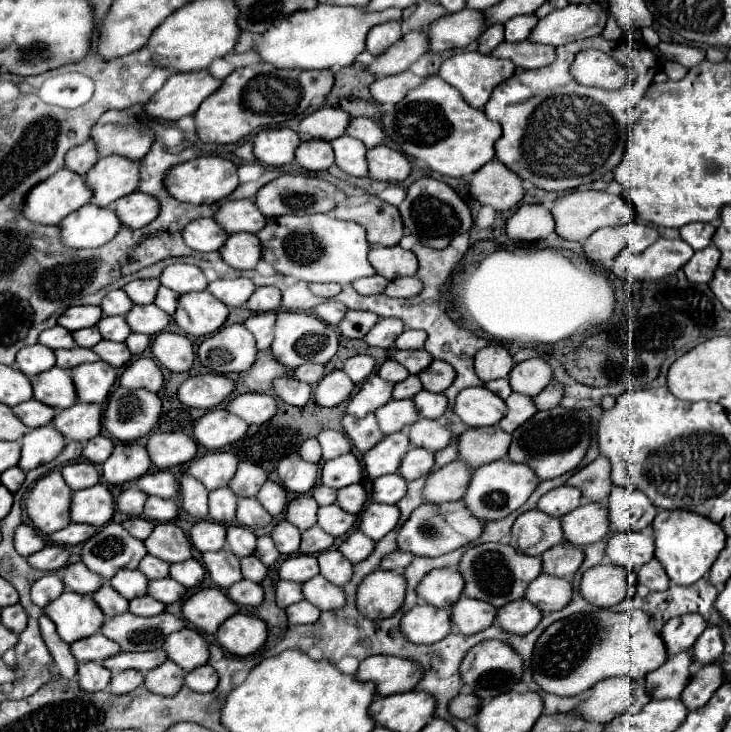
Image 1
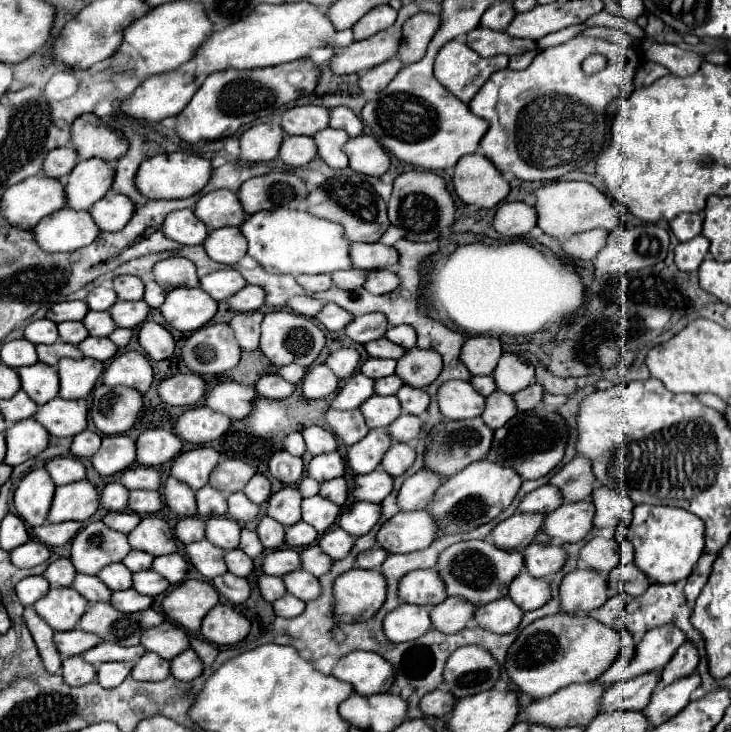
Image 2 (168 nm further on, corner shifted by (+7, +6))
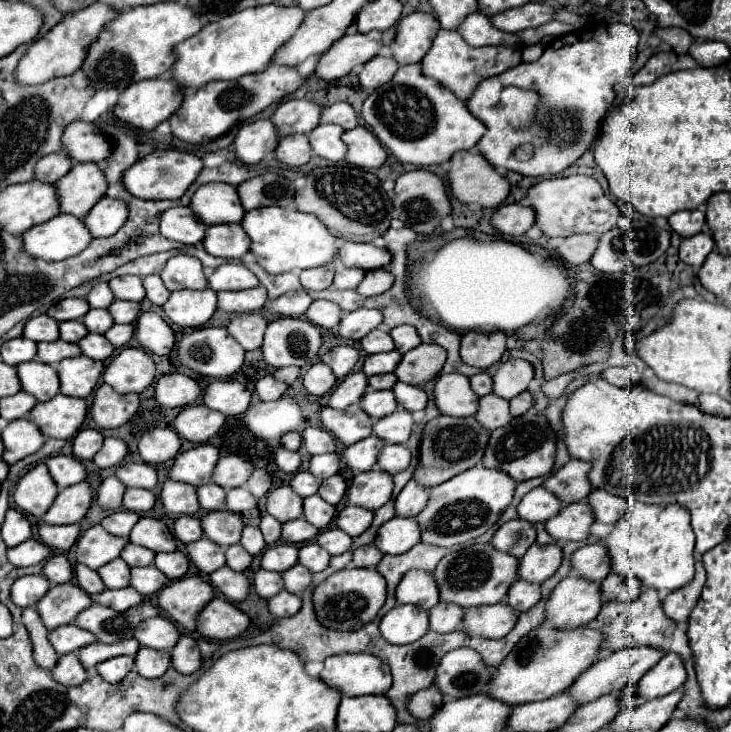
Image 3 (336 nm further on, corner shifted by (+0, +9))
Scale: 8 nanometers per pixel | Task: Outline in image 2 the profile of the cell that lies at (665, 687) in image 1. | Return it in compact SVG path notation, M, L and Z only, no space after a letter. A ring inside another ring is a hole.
M644 673L624 683L612 685L608 691L604 691L604 701L600 701L600 713L614 713L626 709L642 711L648 705L650 695L658 685L658 681L660 681L658 673Z

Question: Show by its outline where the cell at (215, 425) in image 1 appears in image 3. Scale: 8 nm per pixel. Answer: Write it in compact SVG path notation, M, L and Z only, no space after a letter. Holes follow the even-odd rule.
M195 404L183 408L175 418L173 426L181 438L203 444L211 440L221 430L223 424L225 424L225 416L221 412L215 412L205 404Z

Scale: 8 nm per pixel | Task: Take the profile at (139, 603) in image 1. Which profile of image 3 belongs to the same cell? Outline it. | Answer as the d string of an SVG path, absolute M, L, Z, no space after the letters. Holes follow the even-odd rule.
M119 588L119 590L105 590L103 594L91 596L93 602L99 602L103 606L111 606L113 610L127 610L131 606L139 606L143 602L143 594L139 594L135 588Z

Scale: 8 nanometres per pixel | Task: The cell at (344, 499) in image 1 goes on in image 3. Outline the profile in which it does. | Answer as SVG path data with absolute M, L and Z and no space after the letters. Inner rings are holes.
M335 474L327 480L321 482L319 486L319 496L323 500L327 500L329 504L339 504L341 498L345 496L345 490L347 490L347 484L345 484L345 478L341 474Z

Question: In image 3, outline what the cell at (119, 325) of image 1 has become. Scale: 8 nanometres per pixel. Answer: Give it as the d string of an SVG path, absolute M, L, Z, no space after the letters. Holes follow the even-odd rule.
M89 310L83 318L83 324L87 326L89 332L105 334L113 326L113 318L111 318L109 310Z

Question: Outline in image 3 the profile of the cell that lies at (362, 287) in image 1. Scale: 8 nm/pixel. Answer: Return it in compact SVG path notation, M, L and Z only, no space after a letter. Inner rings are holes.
M343 268L335 274L335 282L333 286L339 288L339 290L345 290L345 288L355 288L359 286L359 282L365 278L365 272L359 270L359 268Z

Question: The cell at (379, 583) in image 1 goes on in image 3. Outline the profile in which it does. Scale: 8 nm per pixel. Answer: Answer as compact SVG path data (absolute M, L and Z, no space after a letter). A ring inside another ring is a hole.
M345 568L341 572L331 574L323 584L319 584L313 592L313 604L317 618L323 626L333 630L357 630L359 626L371 622L387 598L387 582L375 568Z

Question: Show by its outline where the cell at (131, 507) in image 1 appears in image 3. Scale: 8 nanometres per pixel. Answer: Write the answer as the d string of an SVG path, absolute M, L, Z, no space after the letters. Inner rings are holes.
M109 476L103 480L103 484L97 490L97 502L105 510L121 510L123 494L125 494L123 482L119 482L115 476Z

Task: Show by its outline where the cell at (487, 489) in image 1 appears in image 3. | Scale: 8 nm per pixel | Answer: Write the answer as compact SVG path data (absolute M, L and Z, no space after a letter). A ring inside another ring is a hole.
M483 464L465 470L463 474L451 478L451 482L443 482L429 490L429 502L425 510L417 516L421 526L421 540L433 546L451 548L457 544L465 544L485 534L499 516L509 508L517 482L503 470L485 468Z

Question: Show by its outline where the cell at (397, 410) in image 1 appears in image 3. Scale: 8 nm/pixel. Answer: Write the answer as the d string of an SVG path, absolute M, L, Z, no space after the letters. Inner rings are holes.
M391 390L367 392L361 398L361 406L373 420L379 420L379 418L385 418L397 410L397 400L395 400L395 394Z

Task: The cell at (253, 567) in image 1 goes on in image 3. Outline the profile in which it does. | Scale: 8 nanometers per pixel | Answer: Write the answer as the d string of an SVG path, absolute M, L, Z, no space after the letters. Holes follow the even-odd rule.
M241 544L229 546L227 552L225 552L225 556L227 556L227 566L233 568L233 570L237 570L237 572L247 570L249 564L251 564L251 560L253 560L251 554L247 554L247 550L243 550Z

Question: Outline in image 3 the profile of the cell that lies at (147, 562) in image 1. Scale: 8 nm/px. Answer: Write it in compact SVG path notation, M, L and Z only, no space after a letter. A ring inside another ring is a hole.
M127 544L123 548L123 554L121 558L133 568L133 566L151 566L153 564L153 558L155 558L155 552L149 550L149 548L141 548L137 544Z

